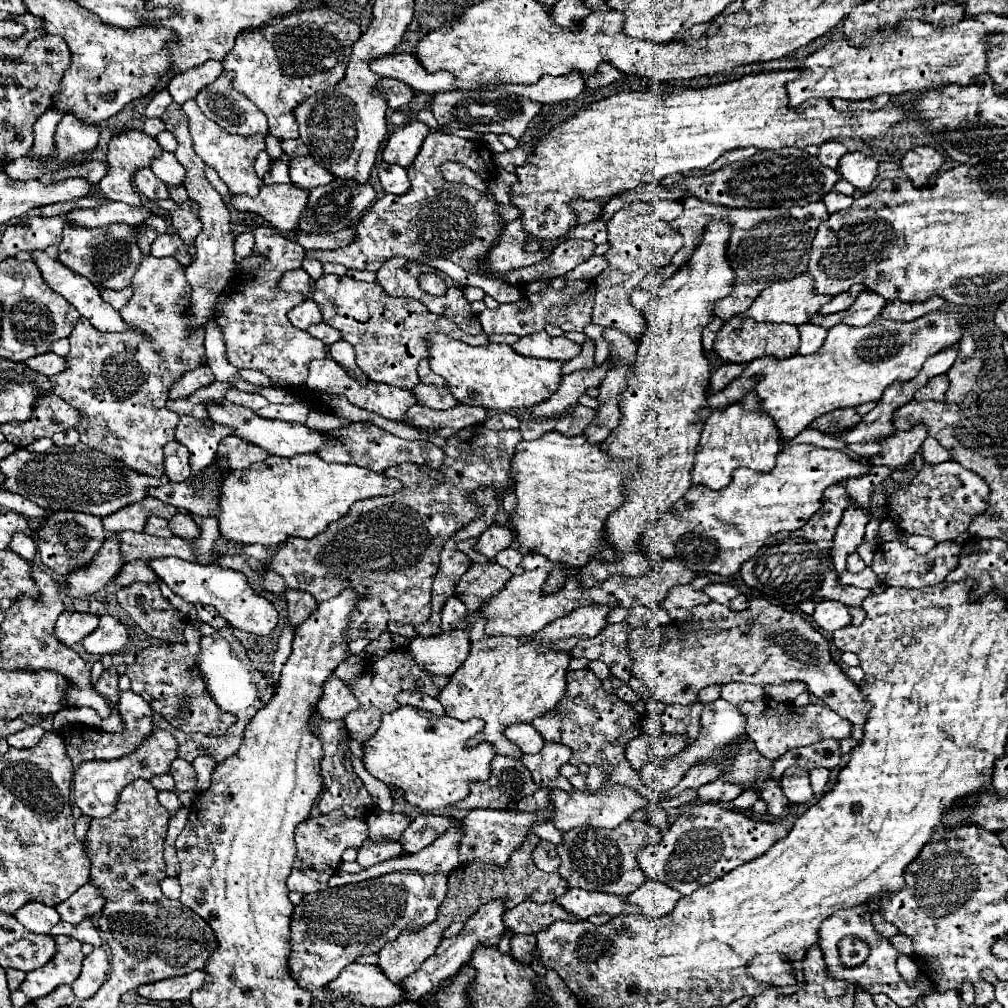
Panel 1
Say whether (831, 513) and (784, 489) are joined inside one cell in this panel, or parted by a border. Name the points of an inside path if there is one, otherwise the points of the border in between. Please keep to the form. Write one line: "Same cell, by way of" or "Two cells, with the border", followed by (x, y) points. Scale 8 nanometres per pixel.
Two cells, with the border (748, 560), (758, 552), (771, 535), (781, 531), (798, 530), (798, 528), (805, 526), (823, 508), (823, 495), (827, 489), (835, 485), (844, 486)

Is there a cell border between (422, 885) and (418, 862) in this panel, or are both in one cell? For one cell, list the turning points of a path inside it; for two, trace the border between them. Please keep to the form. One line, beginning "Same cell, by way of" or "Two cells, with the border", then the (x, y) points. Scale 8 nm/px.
Two cells, with the border (342, 886), (371, 880), (395, 871), (416, 871), (425, 873), (425, 875), (437, 875), (437, 873), (449, 875)

